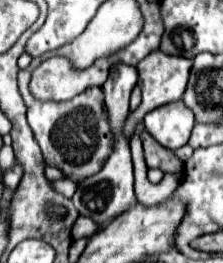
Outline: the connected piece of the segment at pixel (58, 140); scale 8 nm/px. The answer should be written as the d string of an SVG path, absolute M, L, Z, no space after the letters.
M33 58L31 64L19 72L19 90L27 106L27 120L29 126L35 134L35 140L41 146L43 158L47 166L57 166L61 168L71 180L81 180L87 176L97 174L103 164L107 162L109 154L113 152L113 134L109 130L109 120L107 120L107 110L103 102L103 88L93 86L87 88L85 92L77 94L75 98L67 102L39 102L33 100L29 94L29 76L31 70L39 64L41 58Z

